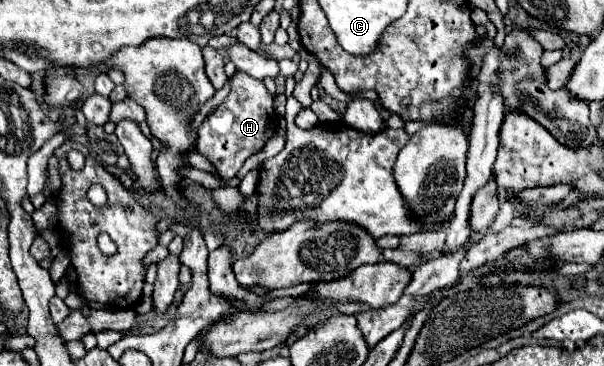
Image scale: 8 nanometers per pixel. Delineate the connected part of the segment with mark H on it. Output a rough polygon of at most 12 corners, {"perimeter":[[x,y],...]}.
{"perimeter":[[245,72],[199,128],[197,152],[233,178],[275,134],[273,96]]}

